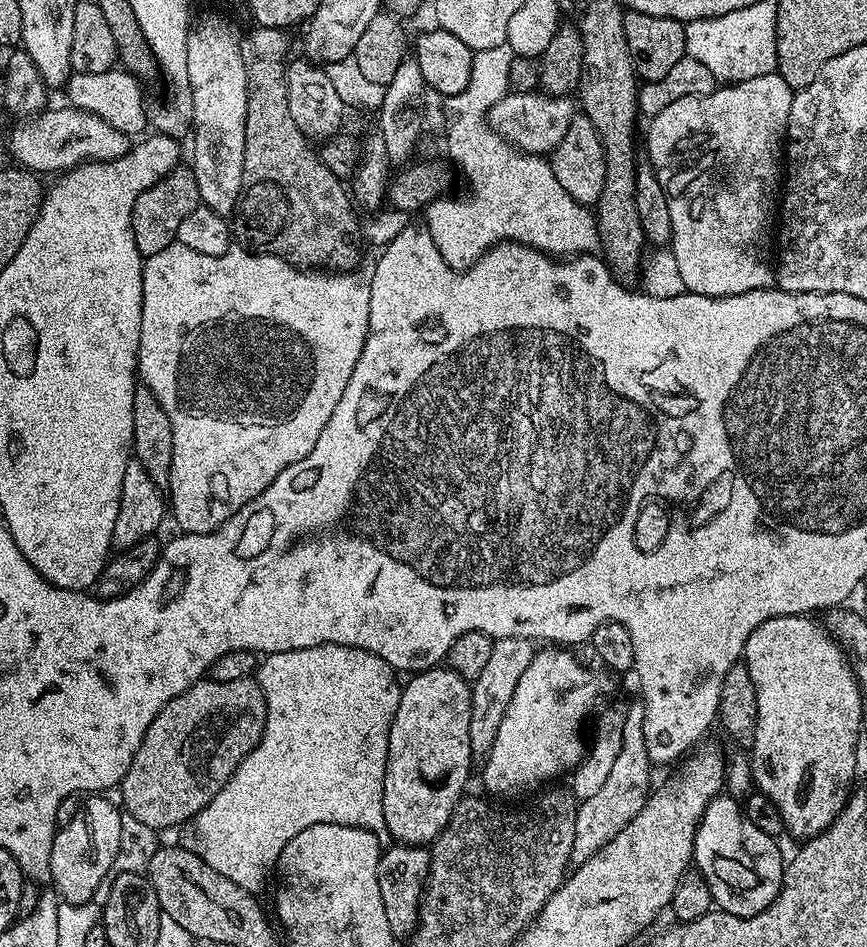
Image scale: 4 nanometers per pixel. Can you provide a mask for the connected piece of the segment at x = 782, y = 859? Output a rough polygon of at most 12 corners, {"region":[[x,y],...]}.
{"region":[[733,797],[708,803],[694,864],[715,907],[757,916],[786,856]]}

